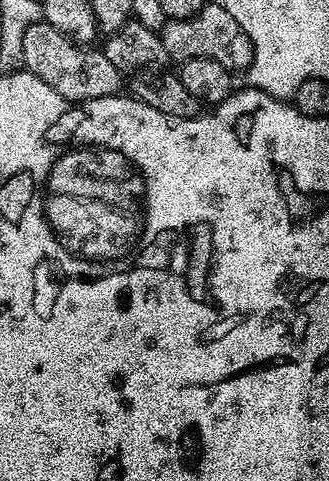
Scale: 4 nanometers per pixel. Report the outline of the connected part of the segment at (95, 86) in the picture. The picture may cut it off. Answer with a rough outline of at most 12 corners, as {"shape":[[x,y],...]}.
{"shape":[[43,21],[19,35],[23,70],[62,98],[121,94],[103,50]]}

